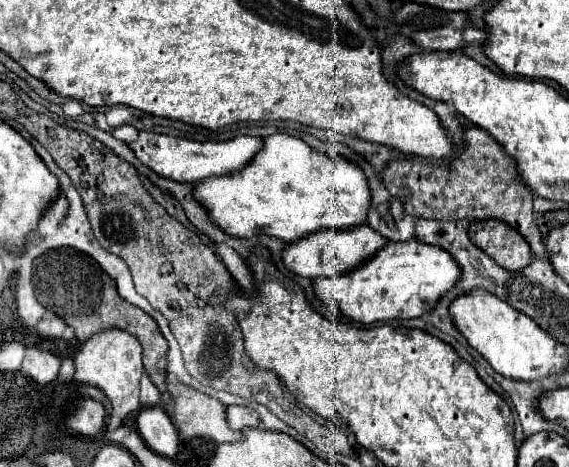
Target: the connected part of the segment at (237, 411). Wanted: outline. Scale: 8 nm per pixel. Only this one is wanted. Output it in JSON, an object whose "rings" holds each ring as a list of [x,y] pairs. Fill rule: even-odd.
{"rings":[[[229,406],[227,408],[227,420],[229,420],[229,426],[233,430],[259,428],[259,424],[261,424],[259,414],[249,406]]]}

